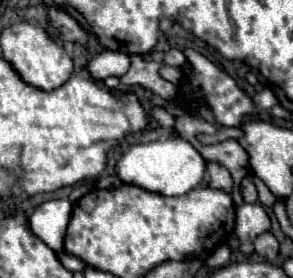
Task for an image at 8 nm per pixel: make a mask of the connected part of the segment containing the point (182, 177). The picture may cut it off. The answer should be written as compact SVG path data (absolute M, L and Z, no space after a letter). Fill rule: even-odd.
M165 139L165 141L153 141L145 145L131 145L121 161L117 163L117 175L123 183L137 185L141 189L147 189L151 193L159 195L185 195L187 191L195 189L205 175L207 161L199 155L199 151L185 139Z

